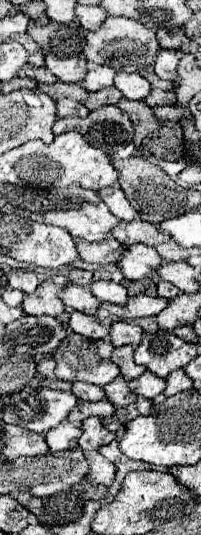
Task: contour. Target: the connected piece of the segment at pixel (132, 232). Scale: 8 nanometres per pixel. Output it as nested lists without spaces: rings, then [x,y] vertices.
[[[135,219],[131,223],[125,223],[121,221],[119,227],[113,229],[113,237],[117,241],[121,241],[123,245],[131,247],[131,245],[137,245],[137,243],[145,243],[145,245],[153,245],[157,247],[159,243],[165,243],[169,241],[171,237],[167,233],[163,233],[157,225],[149,223],[149,221],[143,221],[143,219]]]

